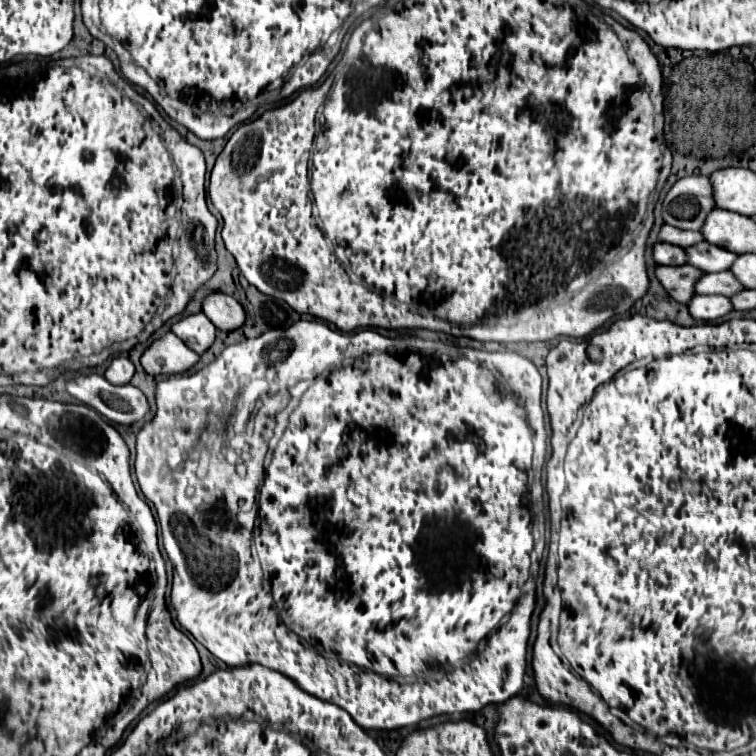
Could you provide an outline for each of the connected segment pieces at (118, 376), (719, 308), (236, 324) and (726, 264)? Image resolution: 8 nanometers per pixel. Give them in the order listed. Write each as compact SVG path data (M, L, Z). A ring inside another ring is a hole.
M118 356L110 362L108 370L106 370L106 380L114 386L122 386L122 384L130 384L132 376L134 376L134 364L124 358L124 356Z
M696 294L688 302L688 308L696 320L714 320L734 310L728 296L700 296L700 294Z
M220 292L204 300L204 314L222 332L238 330L246 322L244 308L232 296L224 296Z
M700 242L694 248L688 248L686 254L688 254L688 264L698 266L704 272L730 270L734 260L738 258L738 254L724 250L720 246L714 246L710 242Z

